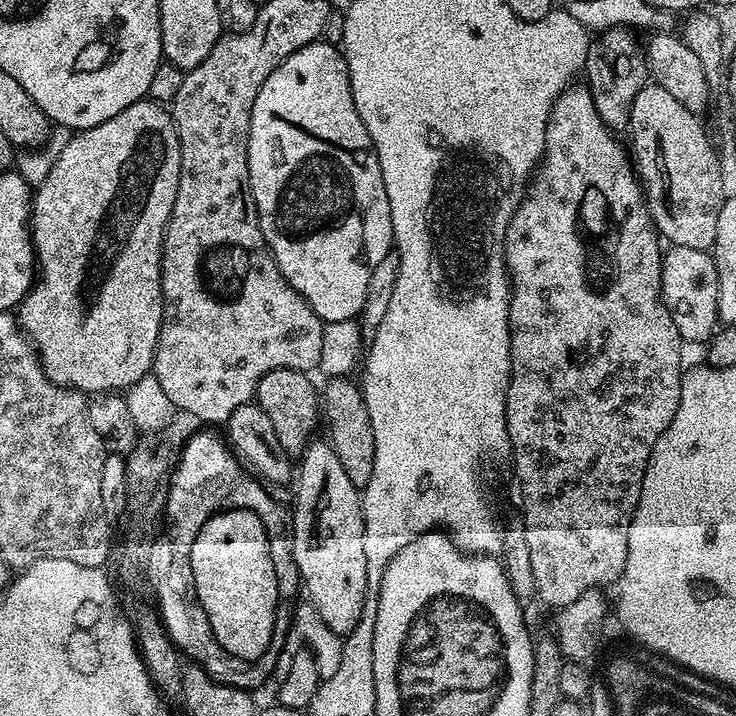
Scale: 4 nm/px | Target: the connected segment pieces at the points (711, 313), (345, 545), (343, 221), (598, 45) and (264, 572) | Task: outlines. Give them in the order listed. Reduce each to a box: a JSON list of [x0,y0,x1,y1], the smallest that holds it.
[[660,246,718,341],[290,438,370,633],[248,42,393,324],[583,27,649,134],[190,508,280,660]]

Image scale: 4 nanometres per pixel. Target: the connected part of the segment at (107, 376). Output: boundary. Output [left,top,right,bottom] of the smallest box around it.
[18,99,180,394]

